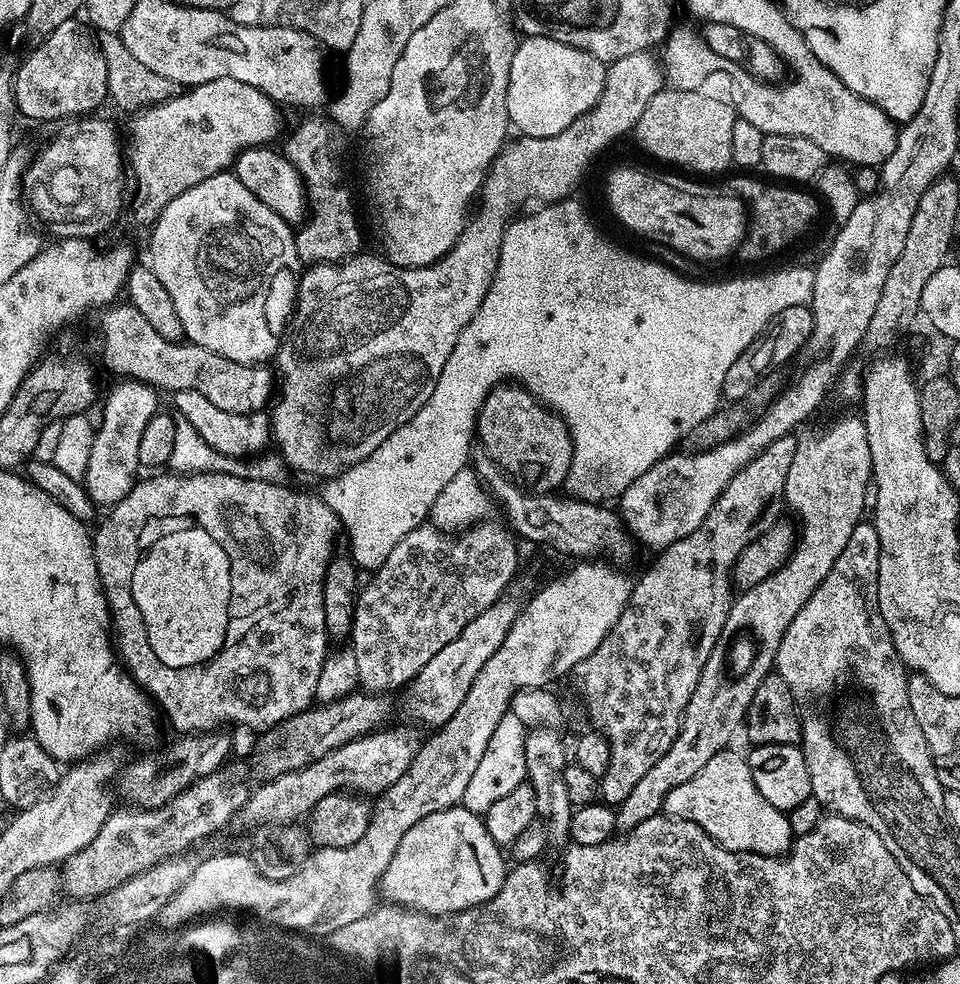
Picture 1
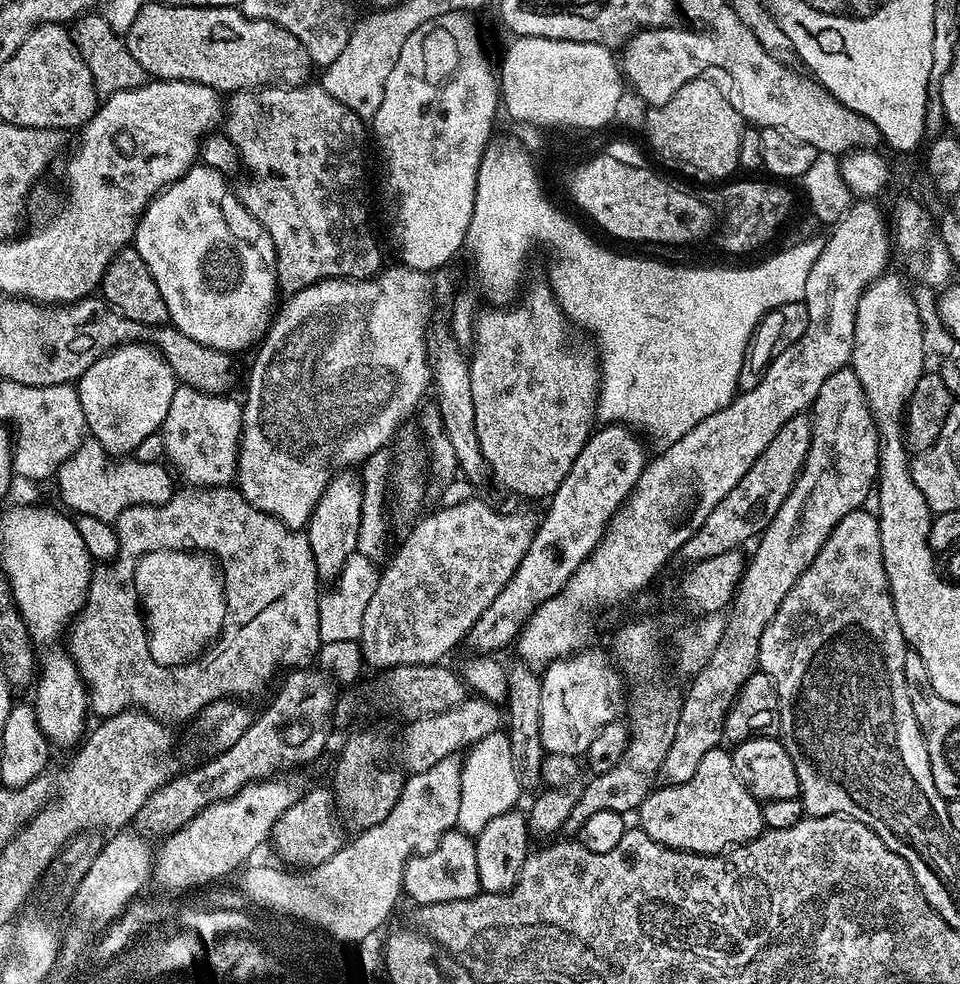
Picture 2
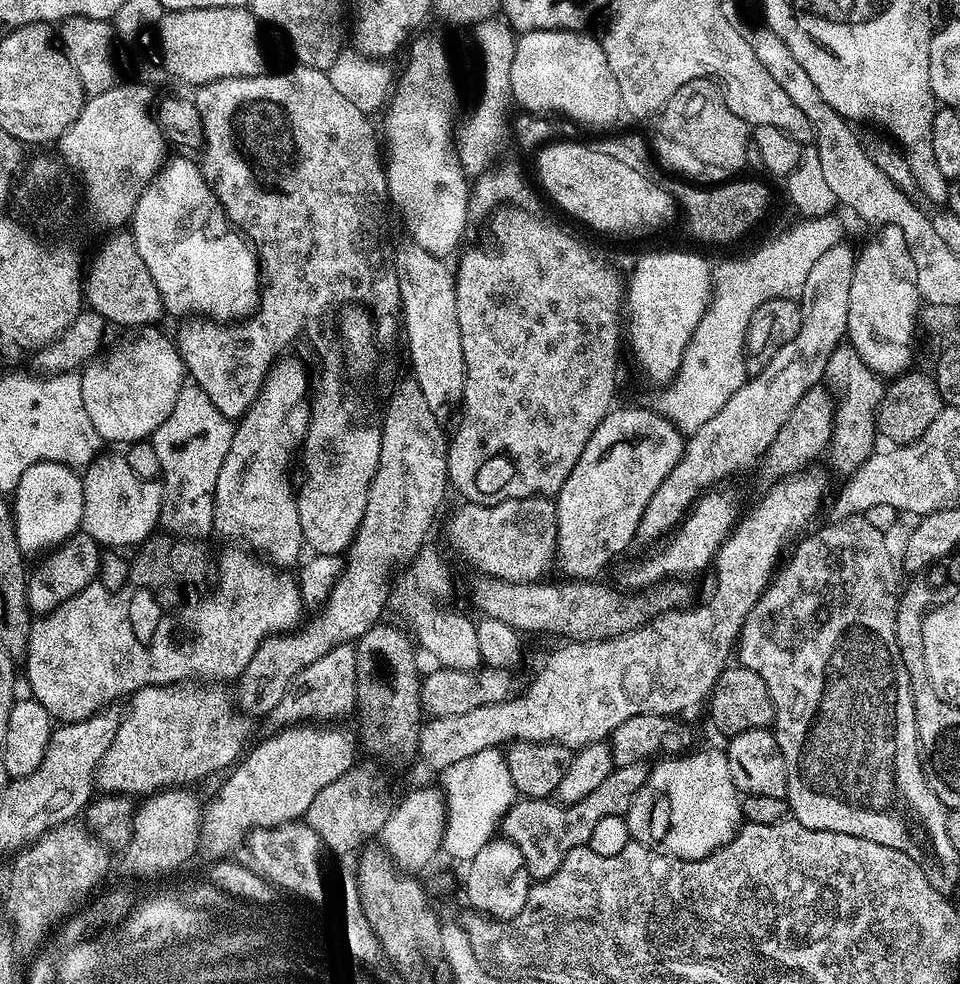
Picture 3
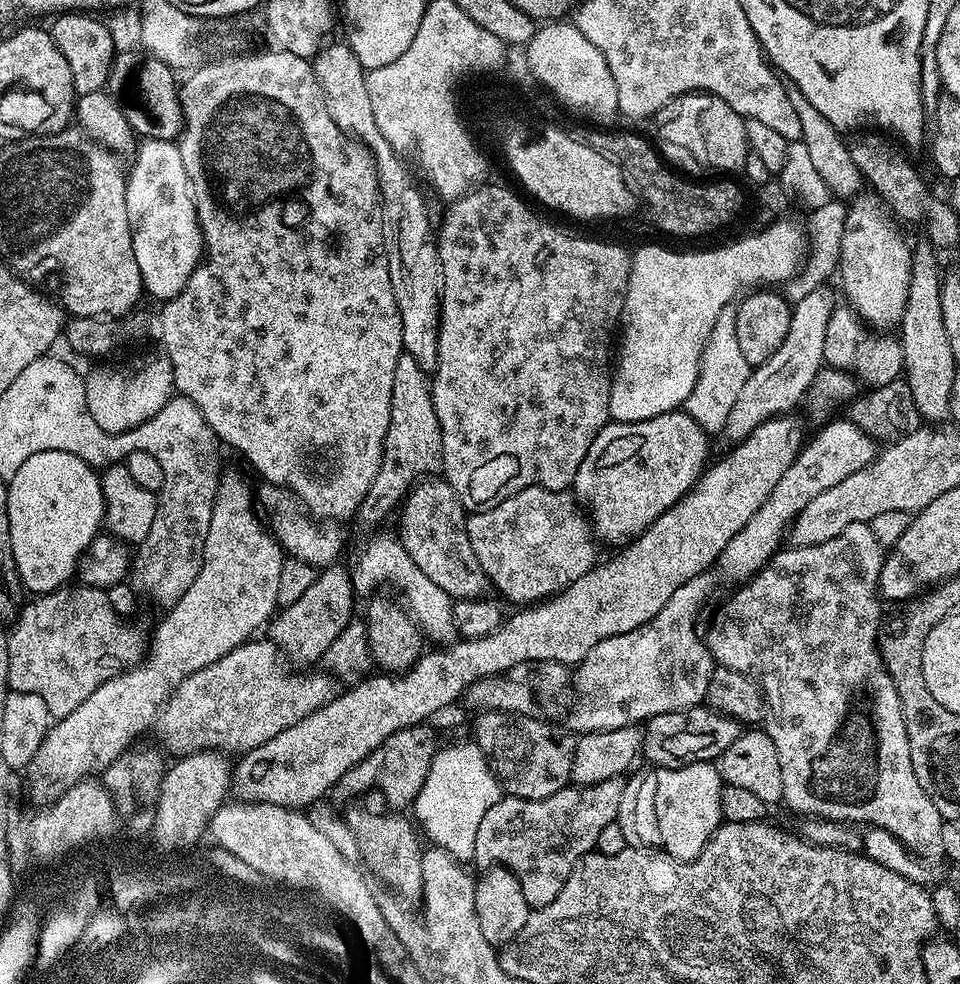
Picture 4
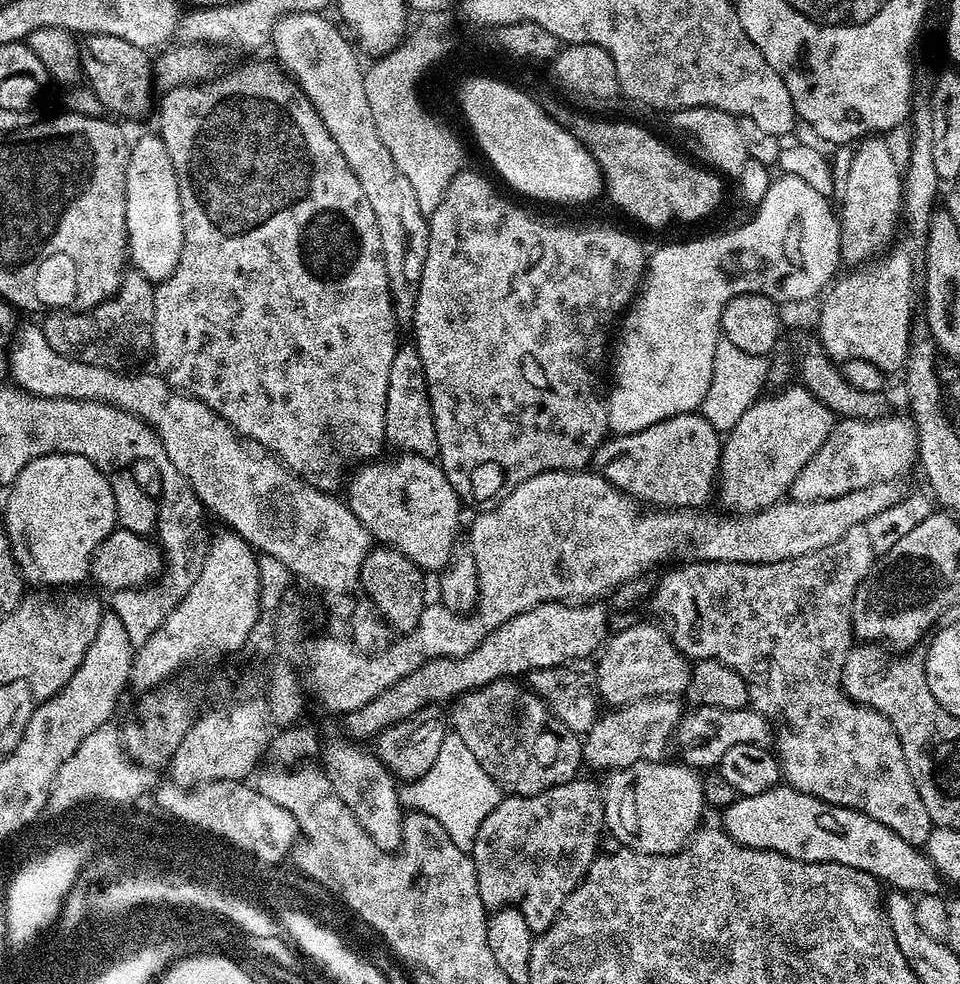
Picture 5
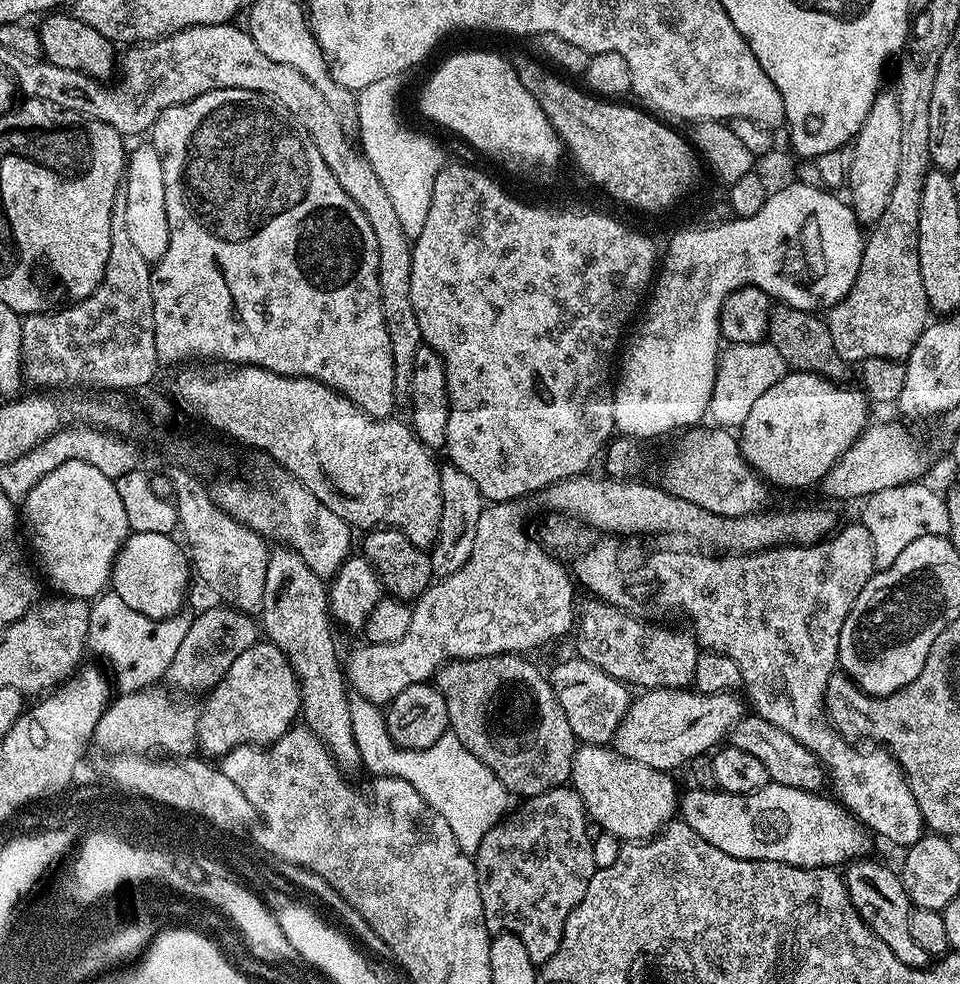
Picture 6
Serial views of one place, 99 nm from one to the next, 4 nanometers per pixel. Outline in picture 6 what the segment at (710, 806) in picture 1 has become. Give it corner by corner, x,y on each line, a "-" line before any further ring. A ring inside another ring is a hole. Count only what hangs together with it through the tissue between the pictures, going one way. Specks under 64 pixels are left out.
580,744
572,759
571,787
582,798
591,823
624,842
643,842
656,835
678,812
673,777
642,762
619,756
603,744

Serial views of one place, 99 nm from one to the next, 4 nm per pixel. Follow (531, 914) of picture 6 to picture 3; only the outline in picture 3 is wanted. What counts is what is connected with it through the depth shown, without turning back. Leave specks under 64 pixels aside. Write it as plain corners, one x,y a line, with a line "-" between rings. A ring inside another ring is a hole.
647,763
631,764
621,768
613,767
610,778
602,782
592,793
586,794
582,802
562,804
552,798
542,800
517,799
512,809
504,815
502,821
503,839
512,840
524,855
529,877
539,882
550,878
562,866
566,854
575,848
583,848
591,842
594,826
602,818
610,815
623,816
630,810
630,802
634,802
634,794
642,790
650,771

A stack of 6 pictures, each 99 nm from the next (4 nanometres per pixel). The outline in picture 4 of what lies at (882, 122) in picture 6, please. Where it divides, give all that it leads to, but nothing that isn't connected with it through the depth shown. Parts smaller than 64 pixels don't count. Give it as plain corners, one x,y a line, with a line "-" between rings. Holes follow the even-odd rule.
853,203
849,207
846,230
842,230
838,277
848,299
845,300
847,307
865,325
876,330
895,329
904,313
906,294
910,290
913,249
896,229
897,221
879,203
876,204

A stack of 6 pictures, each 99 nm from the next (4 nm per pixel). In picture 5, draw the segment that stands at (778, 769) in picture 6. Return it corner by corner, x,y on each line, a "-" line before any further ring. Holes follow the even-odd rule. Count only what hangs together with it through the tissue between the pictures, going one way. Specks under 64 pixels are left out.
696,706
689,716
688,713
681,715
680,724
676,728
674,736
677,741
681,740
686,747
692,748
691,767
697,770
712,770
719,765
722,754
726,754
726,750
730,750
734,746
771,745
774,740
774,728
762,713
757,712
751,706
738,710

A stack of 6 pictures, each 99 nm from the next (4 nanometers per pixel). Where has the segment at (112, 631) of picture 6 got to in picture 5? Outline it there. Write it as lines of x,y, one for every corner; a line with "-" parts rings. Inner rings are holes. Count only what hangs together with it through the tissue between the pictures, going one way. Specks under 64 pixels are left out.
164,462
160,464
162,476
162,492
158,499
158,511
156,513
155,539
160,539
158,543
159,551
162,553
162,571
158,579
151,586
142,588
127,588
121,592
111,593
111,611
118,617
122,626
125,628
129,641
134,646
141,646
163,626
164,620
175,610
176,607
190,594
190,588
194,582
198,582
198,574
202,574
204,559
208,553
210,543
210,531
204,525
206,509
204,503
198,498
198,494
192,489
192,484
183,474
175,468
172,463

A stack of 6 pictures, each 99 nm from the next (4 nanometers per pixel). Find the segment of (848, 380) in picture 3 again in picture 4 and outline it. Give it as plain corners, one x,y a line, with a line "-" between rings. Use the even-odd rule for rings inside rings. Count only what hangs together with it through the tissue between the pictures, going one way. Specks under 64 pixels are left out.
837,307
830,318
830,326
826,328
825,365
849,372
861,385
868,384
864,386
869,389
890,386
890,382
901,379
904,371
904,355
900,349
899,339
886,340
880,336
883,335
869,331
851,308

